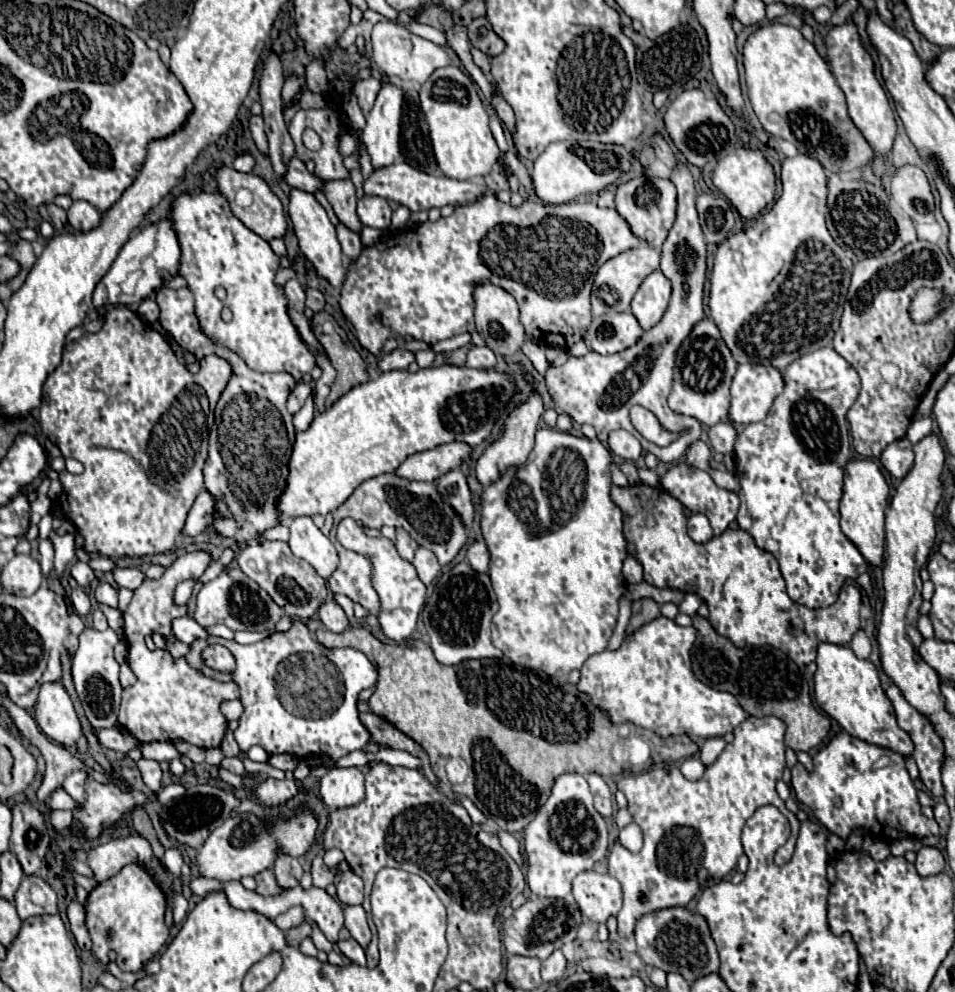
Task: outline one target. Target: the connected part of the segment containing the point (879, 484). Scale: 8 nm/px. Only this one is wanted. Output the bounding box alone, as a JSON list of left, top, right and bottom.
[841,460,889,566]

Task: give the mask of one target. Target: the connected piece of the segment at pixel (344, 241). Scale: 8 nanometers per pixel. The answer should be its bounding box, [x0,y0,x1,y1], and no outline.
[337,224,363,262]

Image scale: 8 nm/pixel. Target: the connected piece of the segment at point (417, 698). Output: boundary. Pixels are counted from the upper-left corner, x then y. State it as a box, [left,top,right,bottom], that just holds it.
[317,626,623,834]

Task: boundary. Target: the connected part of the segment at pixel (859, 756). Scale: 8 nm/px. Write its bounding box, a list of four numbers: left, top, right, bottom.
[791,732,939,844]

